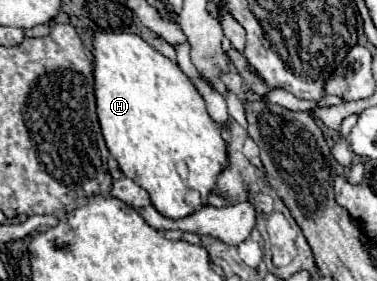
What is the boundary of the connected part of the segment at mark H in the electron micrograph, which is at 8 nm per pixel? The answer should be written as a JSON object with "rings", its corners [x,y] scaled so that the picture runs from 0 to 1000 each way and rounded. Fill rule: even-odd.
{"rings":[[[255,114],[249,292],[265,456],[329,626],[371,655],[440,776],[477,783],[541,733],[599,598],[599,505],[477,235],[361,121]],[[499,683],[531,690],[525,733],[499,719]]]}

